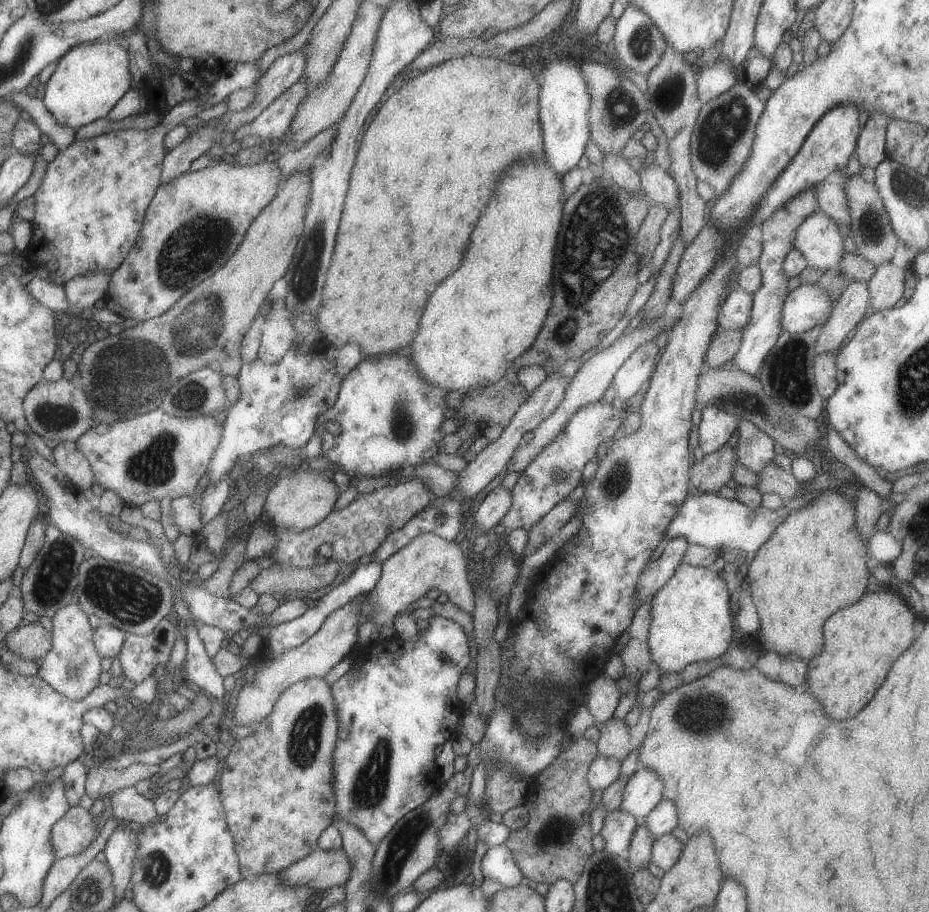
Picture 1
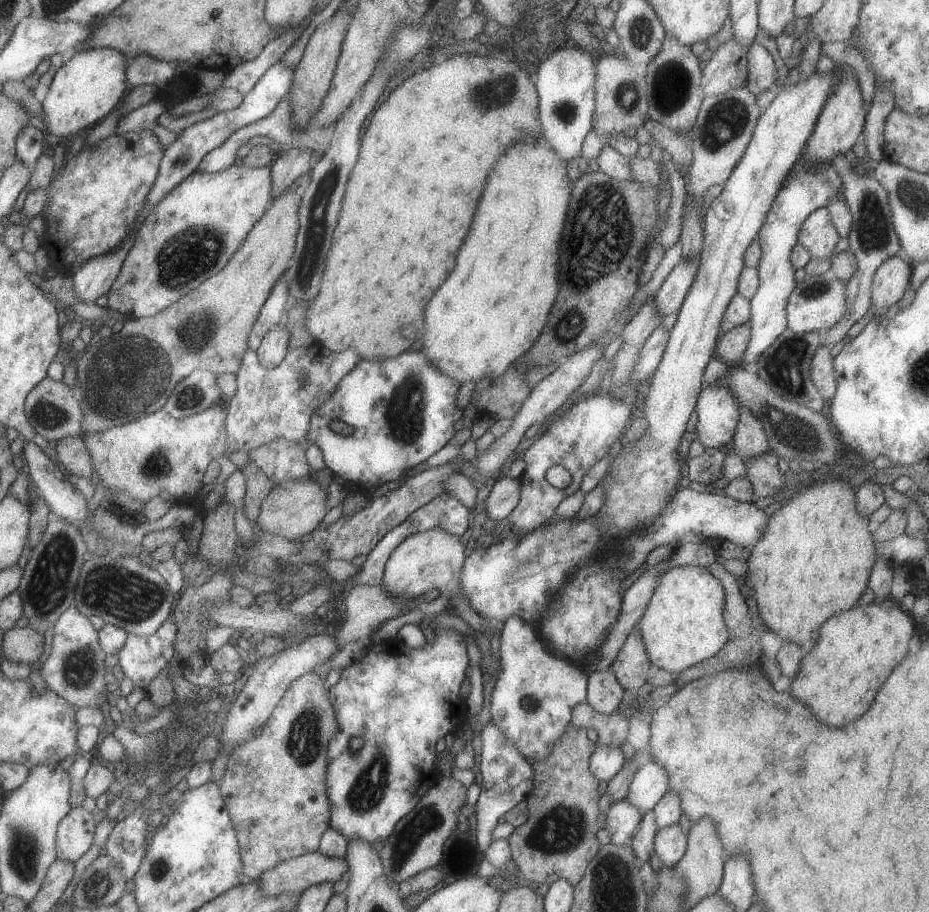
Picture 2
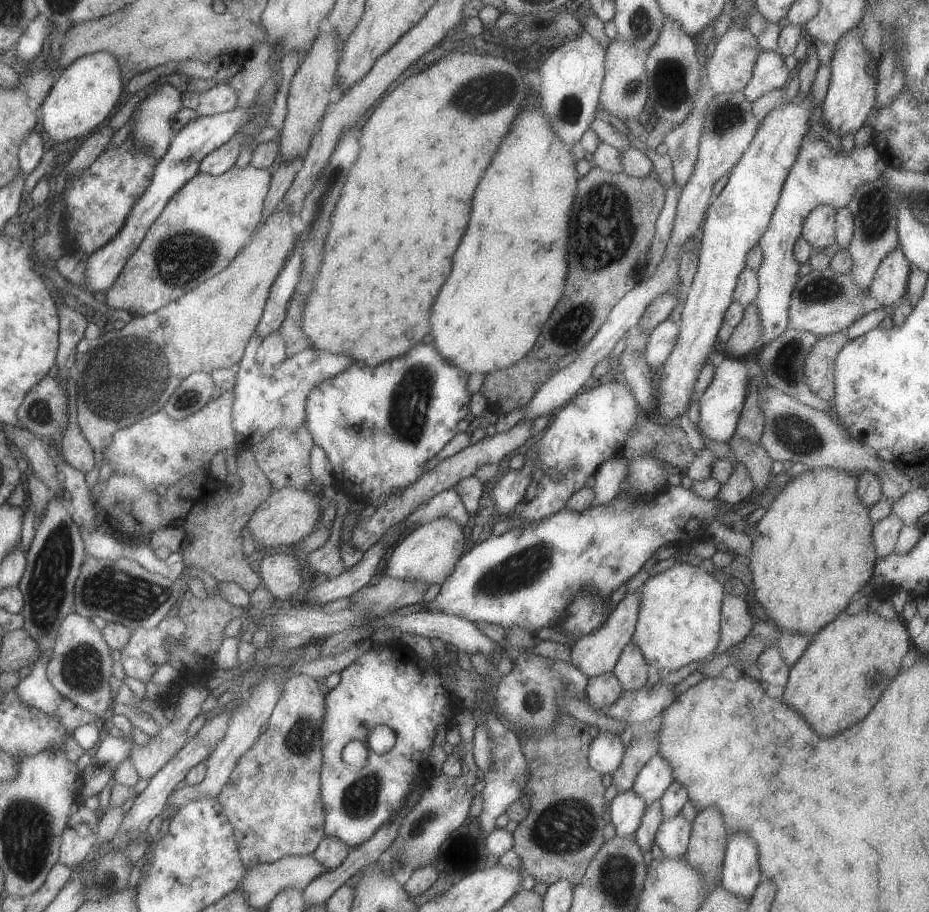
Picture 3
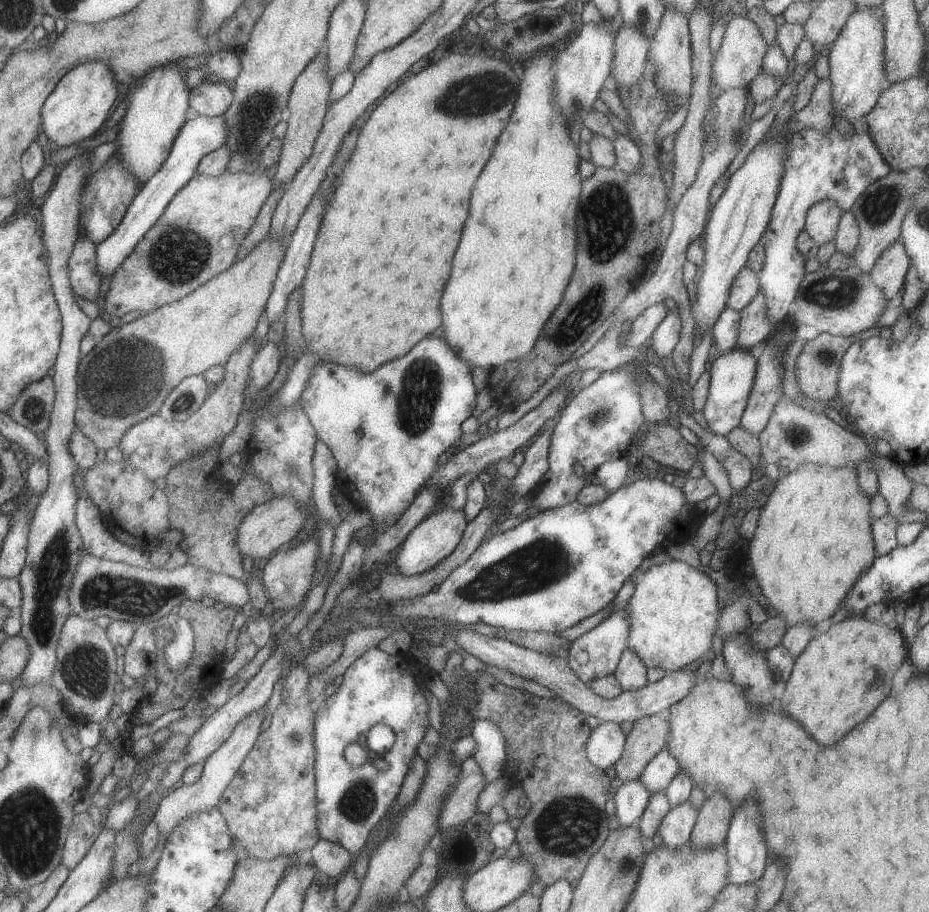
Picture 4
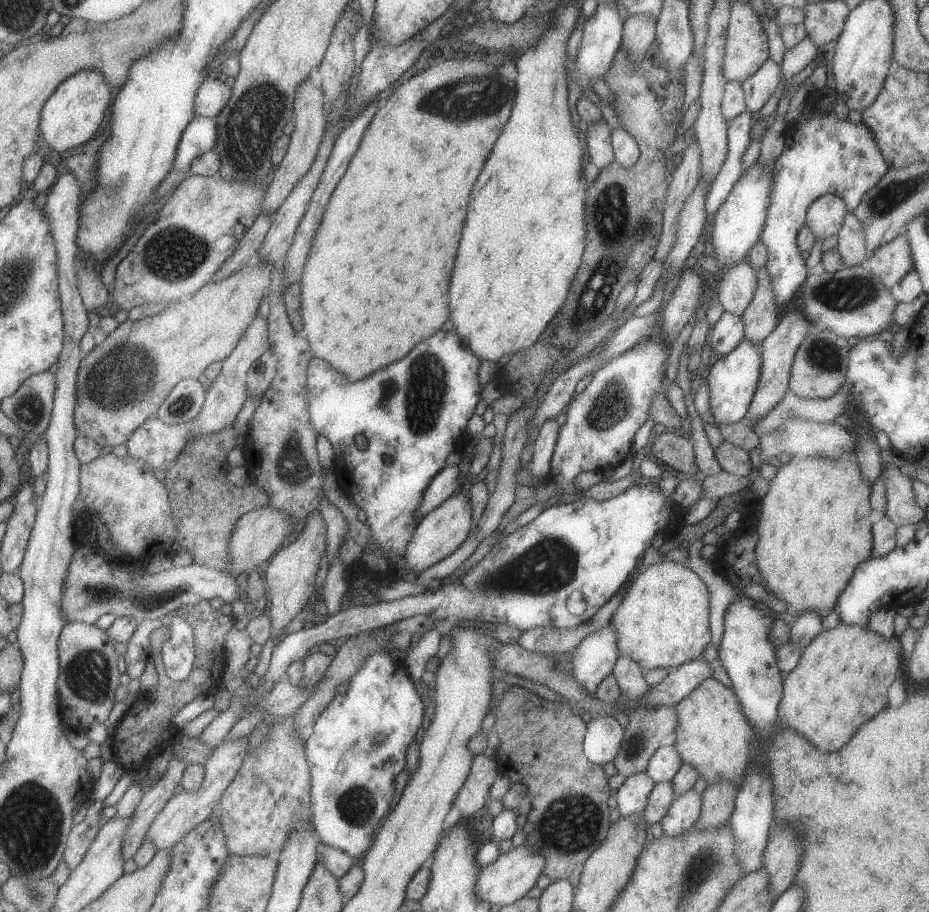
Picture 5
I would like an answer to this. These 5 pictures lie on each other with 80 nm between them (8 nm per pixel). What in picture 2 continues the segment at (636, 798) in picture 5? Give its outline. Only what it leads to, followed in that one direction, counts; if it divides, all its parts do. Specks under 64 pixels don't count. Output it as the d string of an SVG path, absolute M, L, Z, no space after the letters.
M624 797L618 802L612 803L607 812L607 824L611 842L618 846L632 844L634 835L640 830L643 813L638 807Z

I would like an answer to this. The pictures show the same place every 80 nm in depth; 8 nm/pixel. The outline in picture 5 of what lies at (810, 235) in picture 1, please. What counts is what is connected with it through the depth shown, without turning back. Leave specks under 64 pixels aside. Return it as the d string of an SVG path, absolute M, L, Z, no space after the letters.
M824 194L809 207L807 224L815 238L823 241L838 234L846 214L846 204L838 194Z

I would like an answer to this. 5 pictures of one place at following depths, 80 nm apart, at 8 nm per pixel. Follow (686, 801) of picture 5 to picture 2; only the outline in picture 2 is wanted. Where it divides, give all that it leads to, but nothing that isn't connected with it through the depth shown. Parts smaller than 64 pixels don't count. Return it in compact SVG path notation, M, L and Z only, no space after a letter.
M679 823L657 830L655 852L664 865L674 867L687 851L687 832Z

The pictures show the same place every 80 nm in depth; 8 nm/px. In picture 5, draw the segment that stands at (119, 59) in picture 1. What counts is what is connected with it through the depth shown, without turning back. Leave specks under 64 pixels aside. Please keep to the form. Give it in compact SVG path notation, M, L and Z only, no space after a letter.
M80 70L66 78L42 108L40 131L43 145L68 155L74 153L77 146L94 139L104 120L104 112L112 105L114 97L111 90L106 78L98 70Z

